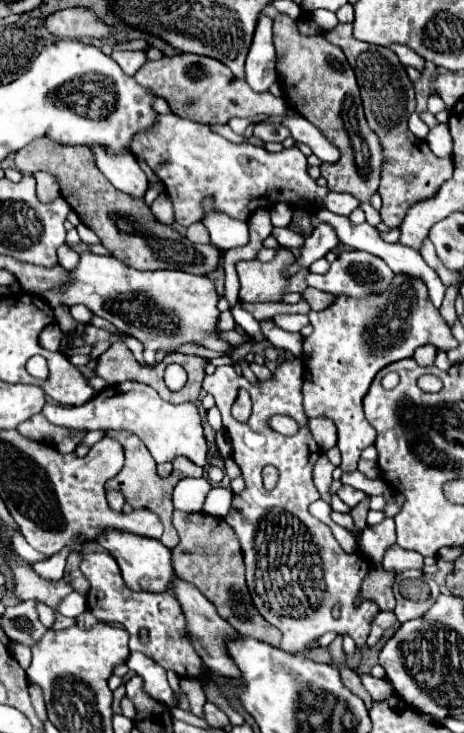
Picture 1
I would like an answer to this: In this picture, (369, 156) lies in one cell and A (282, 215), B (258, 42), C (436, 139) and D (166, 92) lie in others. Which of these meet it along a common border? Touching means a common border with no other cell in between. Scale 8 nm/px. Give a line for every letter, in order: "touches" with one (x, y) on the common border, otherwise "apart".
A: apart
B: touches (274, 51)
C: apart
D: touches (285, 102)

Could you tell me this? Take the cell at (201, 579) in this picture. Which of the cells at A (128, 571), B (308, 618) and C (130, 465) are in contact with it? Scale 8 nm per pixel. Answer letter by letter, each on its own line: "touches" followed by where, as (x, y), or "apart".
A: touches (172, 564)
B: touches (243, 558)
C: touches (176, 531)

